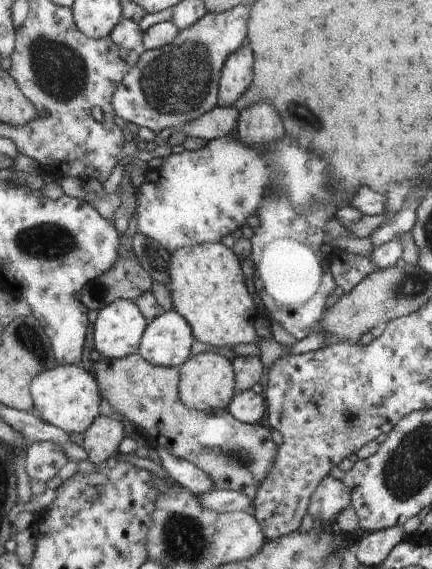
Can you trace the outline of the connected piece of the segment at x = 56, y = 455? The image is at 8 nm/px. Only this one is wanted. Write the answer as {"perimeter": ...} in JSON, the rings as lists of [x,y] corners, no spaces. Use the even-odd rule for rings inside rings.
{"perimeter":[[[42,441],[30,446],[27,469],[32,480],[40,479],[48,483],[70,461],[67,450],[60,443]]]}

